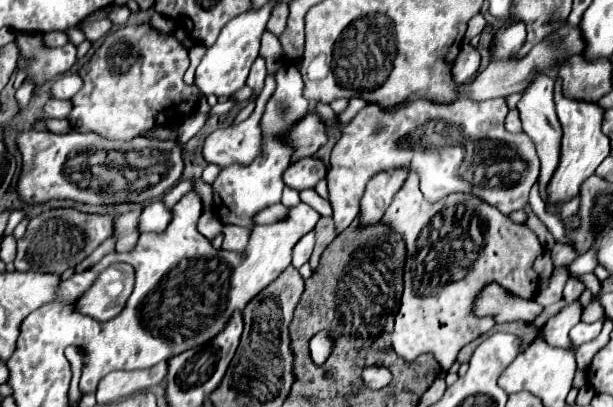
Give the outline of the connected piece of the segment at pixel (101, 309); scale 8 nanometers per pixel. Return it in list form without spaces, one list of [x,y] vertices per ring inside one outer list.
[[[114,263],[103,271],[96,283],[76,301],[76,311],[96,321],[118,315],[134,289],[135,272],[128,263]]]

